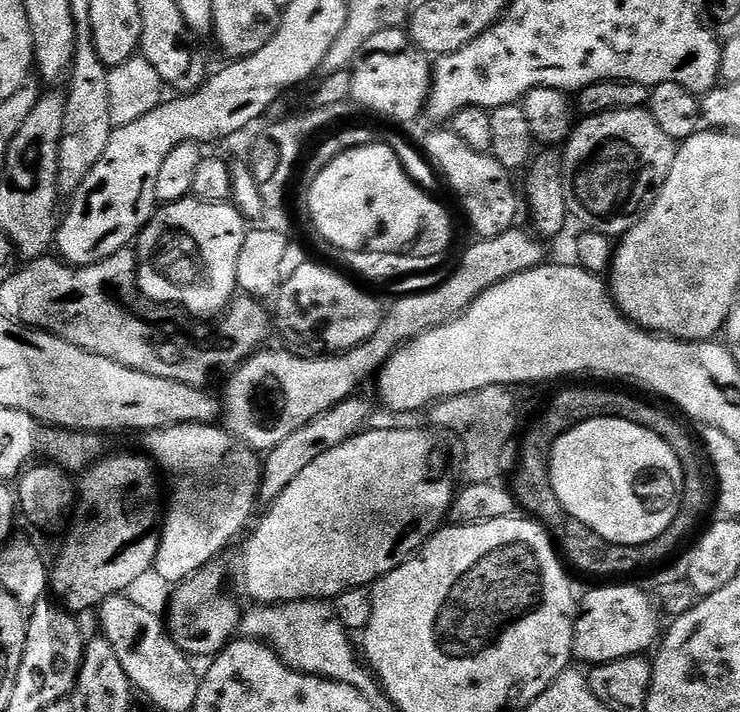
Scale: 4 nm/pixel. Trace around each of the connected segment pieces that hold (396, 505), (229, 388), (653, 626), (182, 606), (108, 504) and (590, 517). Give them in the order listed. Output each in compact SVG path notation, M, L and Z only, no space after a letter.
M376 428L365 430L351 436L342 446L334 446L334 450L326 450L286 490L282 490L280 497L272 504L267 505L264 517L256 529L251 529L252 537L244 544L240 552L240 576L244 579L244 588L248 596L256 604L288 604L292 600L319 600L331 601L338 594L351 588L366 588L376 583L381 576L390 574L405 560L416 555L423 548L424 543L445 523L454 499L454 487L448 480L436 480L436 472L432 469L432 459L436 456L436 444L420 428Z
M513 226L509 232L498 234L492 240L477 239L475 241L477 244L472 244L465 250L464 257L460 260L460 269L449 280L442 281L437 288L432 288L429 292L412 292L409 296L394 301L389 308L387 305L378 330L366 342L354 346L348 352L314 357L297 354L292 350L253 352L231 376L227 377L226 383L223 385L223 387L225 386L224 396L222 395L223 427L241 445L247 446L253 453L267 454L271 448L278 446L278 442L290 438L290 434L294 434L294 430L302 430L302 426L306 426L306 422L314 422L314 418L326 414L326 410L338 406L343 400L355 397L357 395L356 387L366 383L371 376L373 379L383 368L384 363L408 341L414 340L424 332L434 330L438 326L449 324L458 316L463 316L464 311L483 292L490 290L495 284L501 284L514 274L522 274L526 270L538 268L545 263L545 241L537 238L531 231L528 232L523 232L520 226Z
M628 582L594 588L585 597L581 597L574 641L574 656L577 661L582 660L588 666L609 664L624 657L643 655L657 643L662 624L660 628L661 613L655 601L652 602L642 589L624 583Z
M213 562L173 591L166 624L172 639L188 656L212 658L237 635L241 615L242 608L236 605L235 598L224 589L223 566L220 562Z
M132 452L105 455L83 473L81 484L79 481L78 499L70 520L72 529L64 540L64 549L56 565L52 564L50 568L51 591L56 591L55 599L73 614L98 609L104 600L112 595L124 594L130 582L154 568L162 527L162 500L160 504L160 492L156 489L158 468L147 455L139 455L135 456Z
M607 416L606 418L594 418L590 422L575 424L569 432L564 432L554 441L548 462L548 479L552 481L552 489L558 498L558 502L562 502L565 510L574 518L578 518L578 522L590 526L590 530L594 530L594 534L622 546L638 546L655 540L659 535L664 534L671 523L674 522L684 499L684 469L685 465L677 456L676 451L656 432L650 431L649 428L643 428L640 424L634 422L626 422L622 418Z

